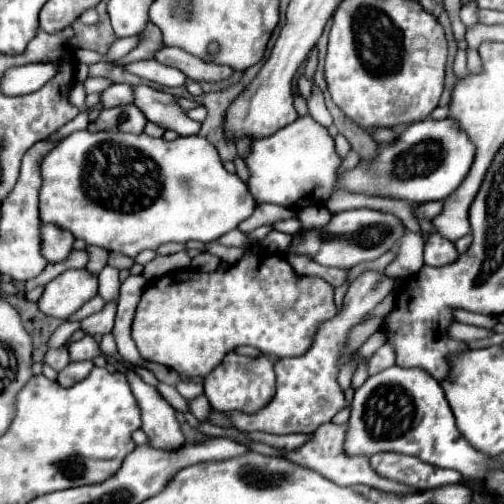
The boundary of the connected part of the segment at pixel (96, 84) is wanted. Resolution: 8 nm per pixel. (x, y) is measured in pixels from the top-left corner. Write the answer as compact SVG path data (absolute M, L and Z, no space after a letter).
M87 79L83 85L85 85L85 93L89 95L89 93L101 93L103 89L107 89L107 85L109 85L111 81L107 81L107 79Z

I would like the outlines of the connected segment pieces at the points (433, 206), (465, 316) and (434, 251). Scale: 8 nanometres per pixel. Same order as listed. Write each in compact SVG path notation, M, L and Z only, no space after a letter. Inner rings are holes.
M435 201L433 203L423 203L423 205L419 205L415 209L415 217L417 219L429 219L431 221L437 213L441 213L441 205L443 205L441 201L437 201L437 203Z
M455 311L455 319L461 323L471 323L471 325L487 327L487 329L493 329L499 323L499 317L495 315L477 315L477 313L467 313L467 311Z
M433 233L429 235L427 243L425 243L425 263L433 265L433 267L441 267L441 265L449 265L459 257L455 245L447 239L443 239L441 235Z

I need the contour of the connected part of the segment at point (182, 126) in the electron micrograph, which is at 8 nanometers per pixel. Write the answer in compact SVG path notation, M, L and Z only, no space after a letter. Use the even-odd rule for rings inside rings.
M135 85L133 103L145 113L149 121L163 125L165 129L173 129L179 135L197 135L201 129L201 123L189 119L169 93L151 89L147 85Z

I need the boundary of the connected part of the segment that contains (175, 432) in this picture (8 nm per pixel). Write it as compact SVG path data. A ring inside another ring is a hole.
M119 363L125 367L125 377L129 381L131 393L135 395L141 409L141 429L147 433L151 445L159 449L177 449L185 443L185 437L175 419L175 409L163 399L163 395L147 385L127 363Z

